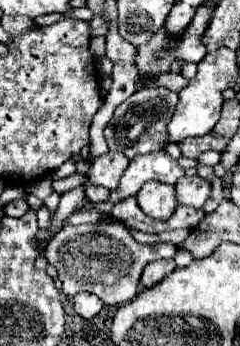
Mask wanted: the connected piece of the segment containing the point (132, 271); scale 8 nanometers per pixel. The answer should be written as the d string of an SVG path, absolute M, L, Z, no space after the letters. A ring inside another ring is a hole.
M99 222L81 226L63 226L45 246L45 258L55 266L59 280L63 282L63 294L75 296L79 292L91 292L109 306L119 306L135 298L143 268L159 258L173 258L177 248L171 242L139 244L133 240L125 224Z

